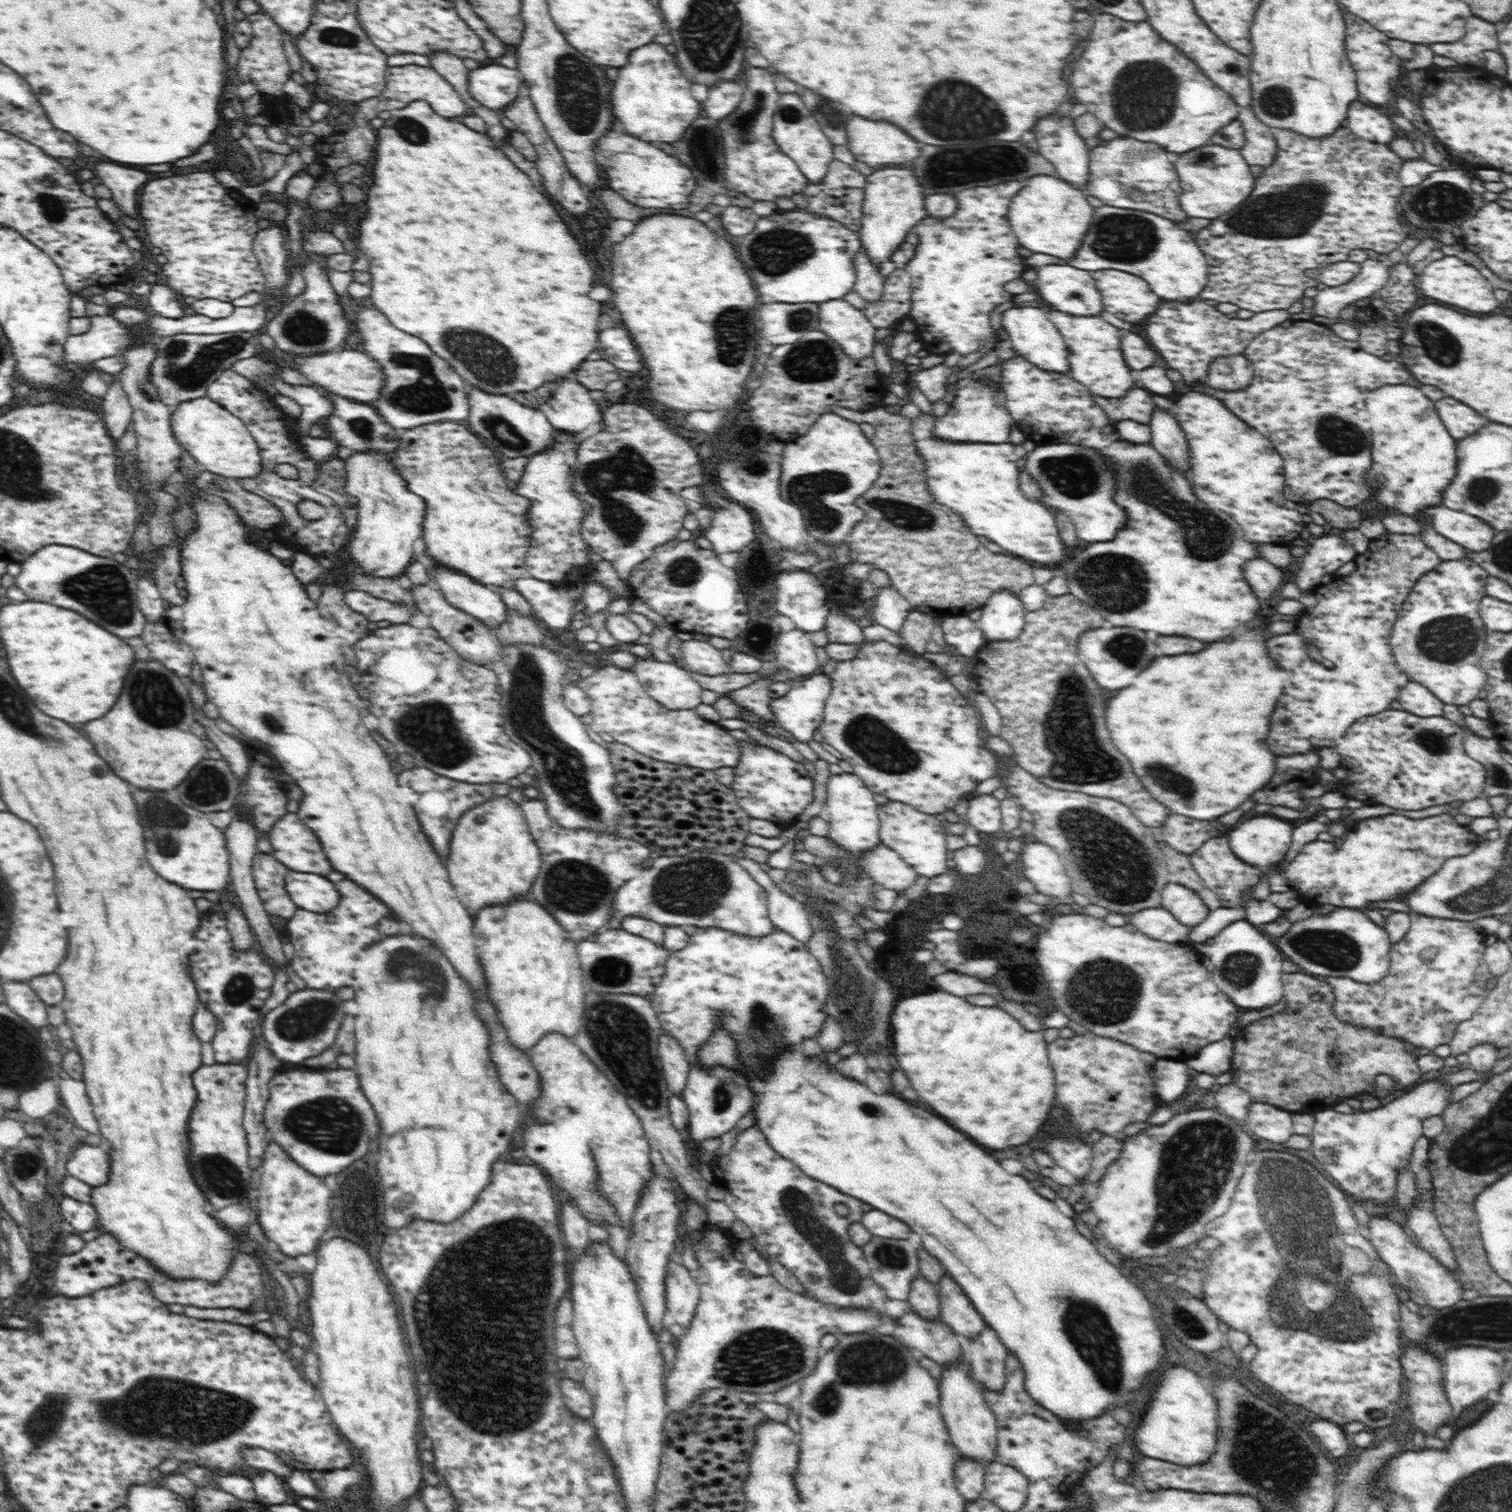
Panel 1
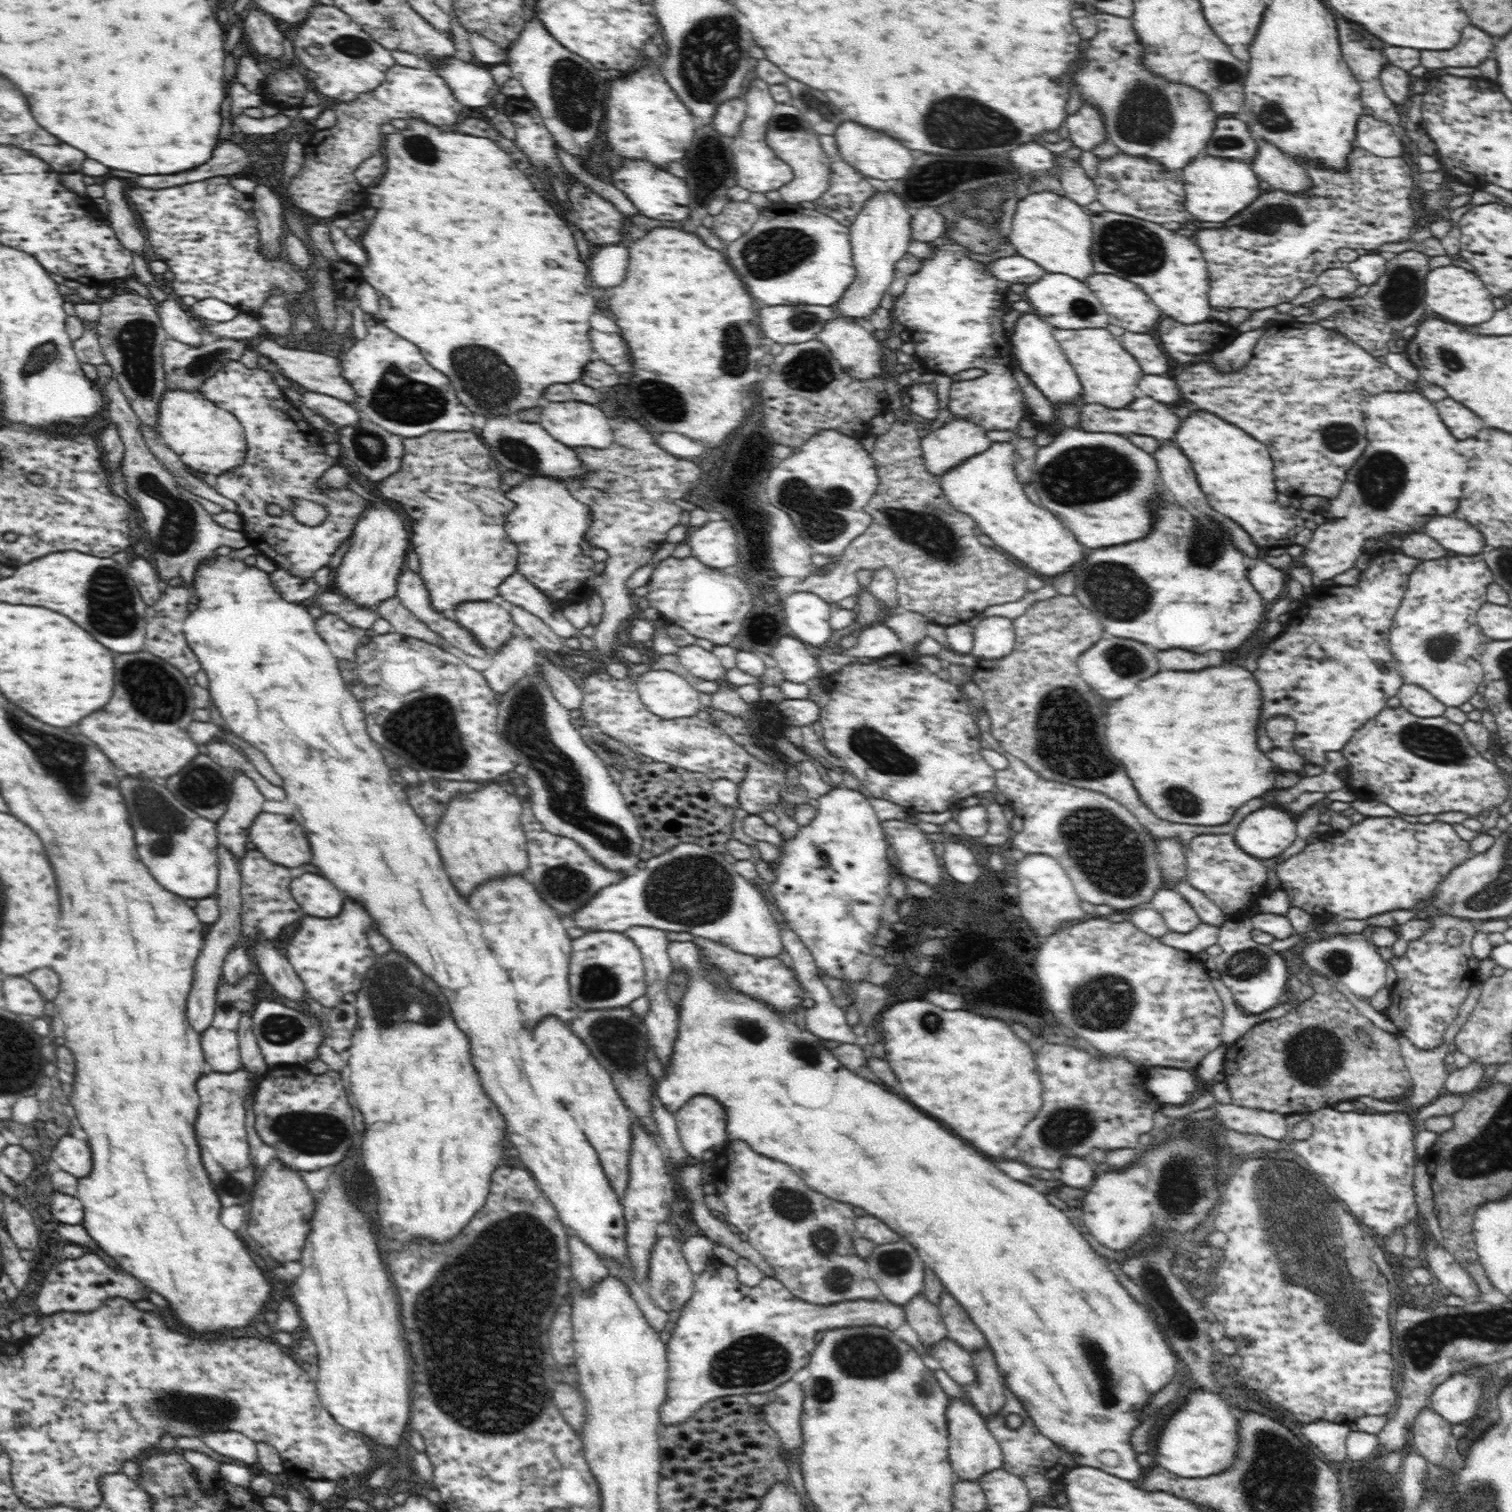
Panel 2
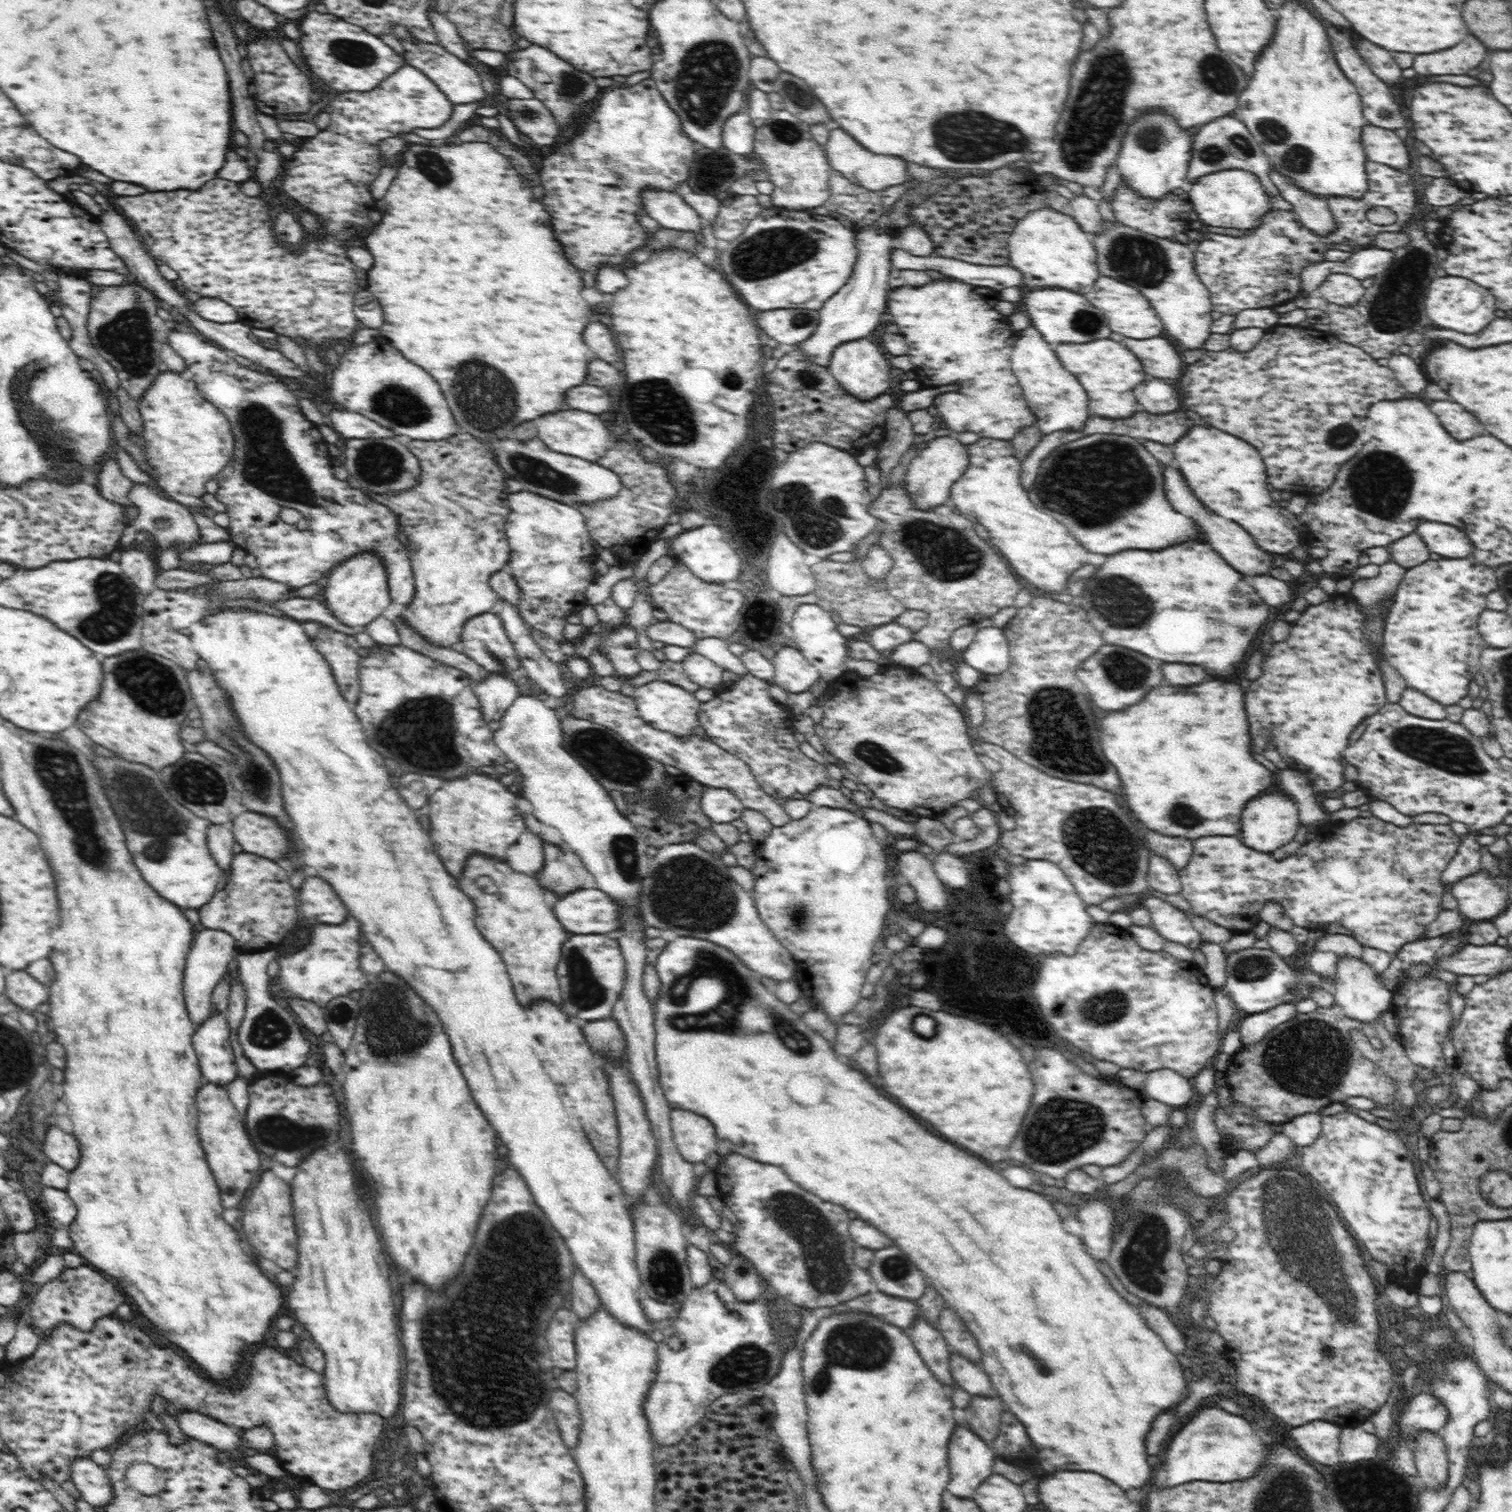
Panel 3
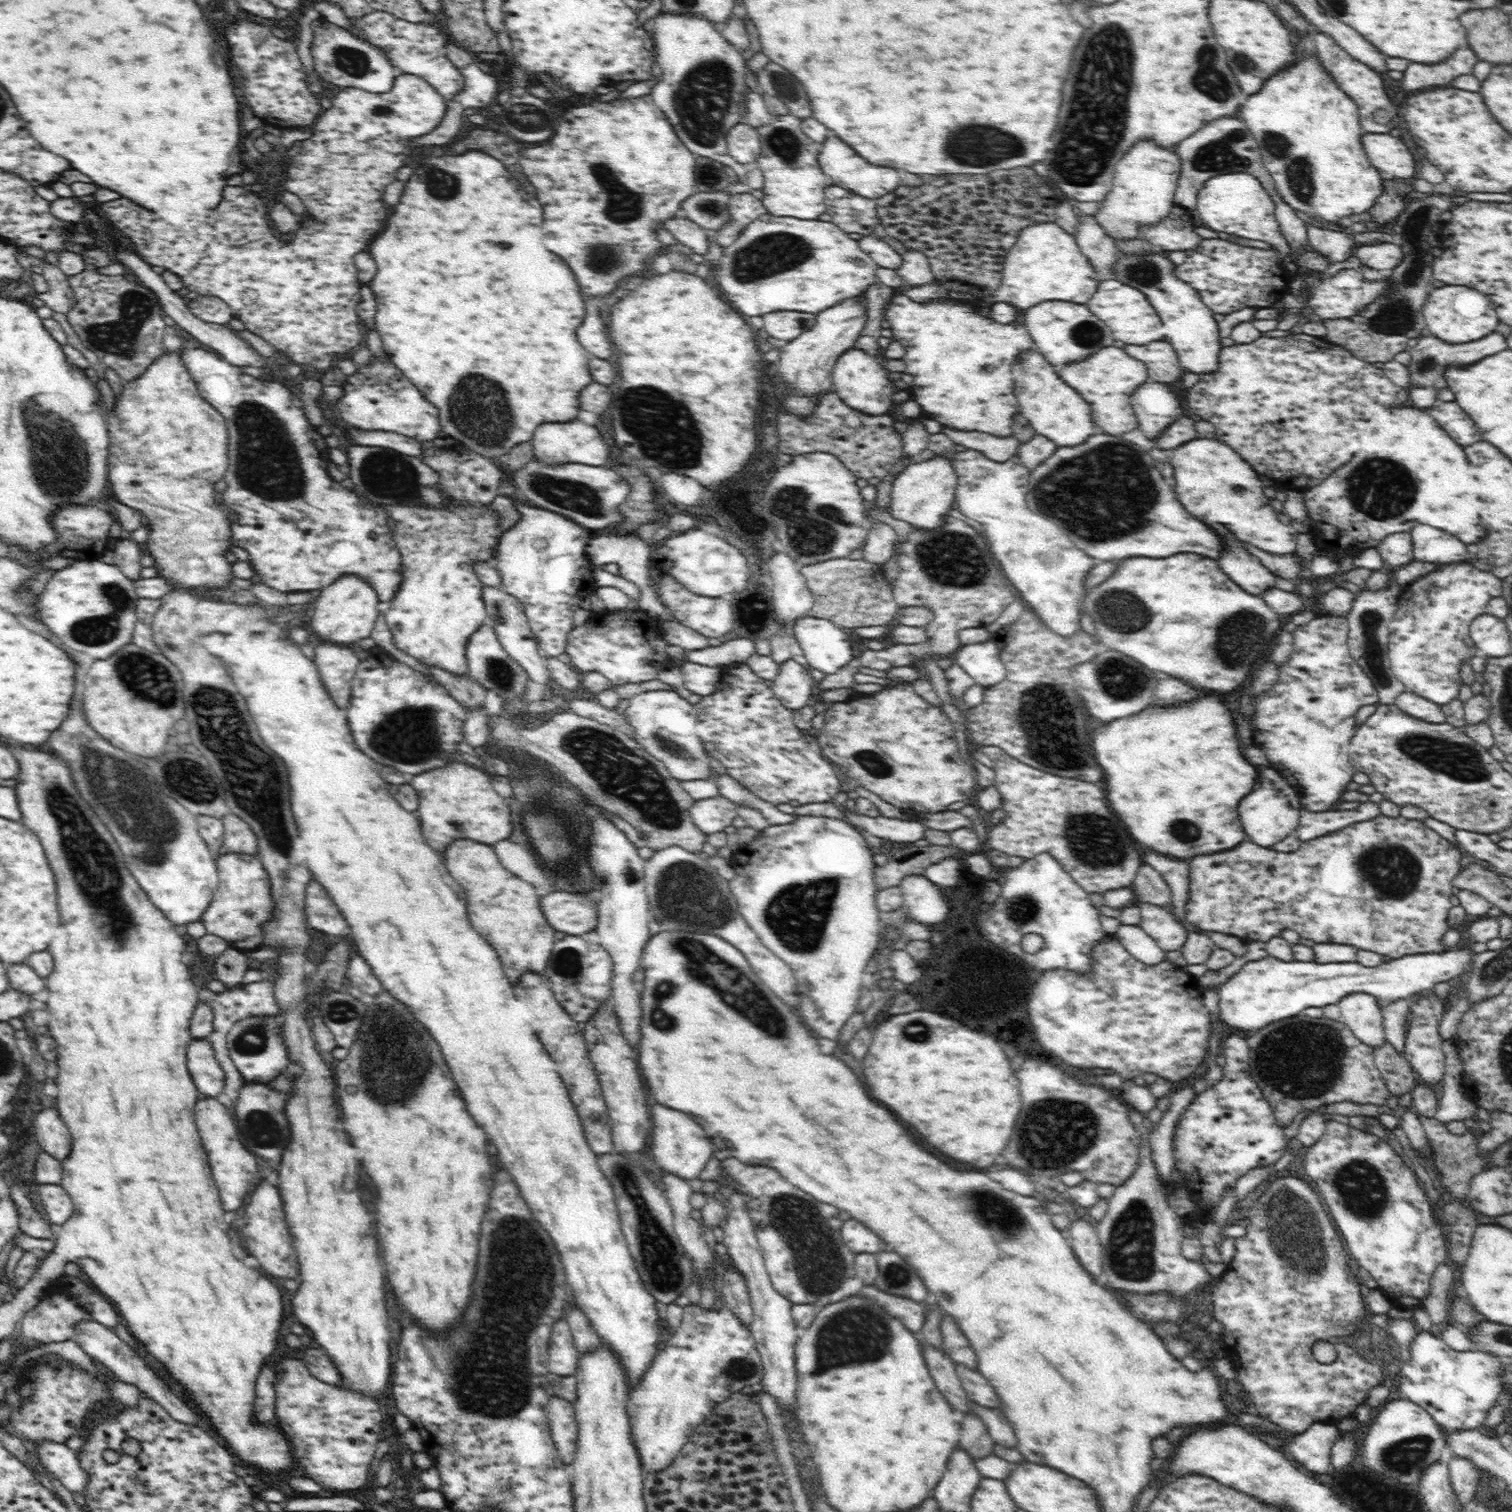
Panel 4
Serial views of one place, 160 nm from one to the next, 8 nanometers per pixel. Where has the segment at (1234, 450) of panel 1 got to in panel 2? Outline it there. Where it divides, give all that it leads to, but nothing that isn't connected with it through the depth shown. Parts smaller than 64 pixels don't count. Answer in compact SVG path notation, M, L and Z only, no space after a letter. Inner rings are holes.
M1194 410L1176 431L1174 442L1180 446L1180 450L1188 456L1188 460L1192 462L1192 468L1196 472L1198 484L1202 488L1202 492L1206 494L1210 506L1224 514L1230 516L1234 522L1238 522L1256 544L1260 546L1274 546L1274 548L1282 548L1282 546L1292 546L1294 536L1300 532L1300 518L1292 518L1288 514L1288 510L1278 504L1276 498L1276 484L1274 484L1274 464L1272 458L1268 454L1268 448L1264 444L1260 444L1256 438L1248 436L1246 432L1242 432L1240 428L1236 428L1234 424L1228 424L1216 416L1212 416L1210 412L1200 412Z

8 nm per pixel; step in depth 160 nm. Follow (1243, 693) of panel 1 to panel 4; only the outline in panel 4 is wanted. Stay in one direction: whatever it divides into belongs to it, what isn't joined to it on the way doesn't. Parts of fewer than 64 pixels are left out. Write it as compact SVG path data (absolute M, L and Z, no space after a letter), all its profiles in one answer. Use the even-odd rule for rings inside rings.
M1208 694L1178 706L1150 706L1144 712L1114 720L1094 730L1092 748L1106 774L1108 802L1134 838L1170 859L1189 860L1196 855L1228 851L1248 840L1238 816L1238 804L1254 788L1256 768L1240 752L1233 714L1224 698Z

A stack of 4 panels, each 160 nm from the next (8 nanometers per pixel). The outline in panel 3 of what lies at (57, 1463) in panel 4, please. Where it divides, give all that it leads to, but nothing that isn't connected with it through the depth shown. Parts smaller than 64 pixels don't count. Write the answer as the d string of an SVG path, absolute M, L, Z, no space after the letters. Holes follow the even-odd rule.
M74 1458L70 1464L70 1477L82 1499L92 1506L104 1506L112 1502L112 1483L104 1467L91 1458Z

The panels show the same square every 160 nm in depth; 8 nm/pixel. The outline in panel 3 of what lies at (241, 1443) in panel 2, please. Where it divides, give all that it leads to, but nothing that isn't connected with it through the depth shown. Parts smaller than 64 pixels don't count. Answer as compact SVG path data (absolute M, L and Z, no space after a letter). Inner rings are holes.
M186 1410L182 1414L178 1412L174 1418L176 1418L179 1427L187 1437L212 1445L225 1453L226 1450L228 1454L232 1450L238 1450L238 1446L242 1442L242 1430L214 1420L205 1414Z

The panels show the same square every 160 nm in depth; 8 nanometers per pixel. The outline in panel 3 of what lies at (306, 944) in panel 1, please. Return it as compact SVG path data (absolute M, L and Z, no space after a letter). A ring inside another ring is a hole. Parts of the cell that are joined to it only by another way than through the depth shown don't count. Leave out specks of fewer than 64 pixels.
M348 916L342 924L316 922L308 946L294 954L280 955L279 971L268 982L268 991L277 1002L304 999L324 1007L333 998L349 995L353 990L360 991L367 983L368 978L360 968L360 924Z

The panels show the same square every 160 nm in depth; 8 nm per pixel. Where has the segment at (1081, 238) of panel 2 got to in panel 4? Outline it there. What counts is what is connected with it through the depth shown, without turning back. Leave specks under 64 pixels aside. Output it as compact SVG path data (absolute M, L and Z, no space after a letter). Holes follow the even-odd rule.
M1044 221L1024 228L1005 256L1001 275L995 292L982 299L989 305L1008 302L1022 310L1049 300L1086 305L1102 280L1080 250L1075 235L1066 232L1056 221Z

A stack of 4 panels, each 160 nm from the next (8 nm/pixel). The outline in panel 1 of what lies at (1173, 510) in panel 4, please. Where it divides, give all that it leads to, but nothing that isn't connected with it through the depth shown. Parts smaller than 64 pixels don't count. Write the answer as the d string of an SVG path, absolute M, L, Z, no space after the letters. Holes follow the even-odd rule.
M1068 443L1038 445L1026 458L1026 470L1040 485L1044 502L1072 516L1078 538L1086 542L1108 542L1114 539L1120 528L1126 526L1124 508L1112 502L1116 486L1114 472L1108 468L1104 458L1096 454L1092 448Z

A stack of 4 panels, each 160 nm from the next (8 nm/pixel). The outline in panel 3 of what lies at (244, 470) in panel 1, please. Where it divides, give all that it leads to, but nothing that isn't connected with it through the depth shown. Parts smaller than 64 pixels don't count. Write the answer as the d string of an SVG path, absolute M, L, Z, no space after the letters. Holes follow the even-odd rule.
M165 368L137 402L144 430L130 430L130 434L155 467L154 474L146 473L156 481L158 495L190 511L208 507L201 499L206 493L204 484L233 458L234 436L228 417L201 395L191 377Z

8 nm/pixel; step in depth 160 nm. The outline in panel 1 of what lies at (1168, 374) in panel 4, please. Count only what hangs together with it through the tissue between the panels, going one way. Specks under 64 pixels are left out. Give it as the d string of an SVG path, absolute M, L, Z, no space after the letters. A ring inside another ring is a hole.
M1125 332L1120 340L1121 351L1127 364L1133 371L1144 370L1148 366L1164 366L1159 353L1137 333Z

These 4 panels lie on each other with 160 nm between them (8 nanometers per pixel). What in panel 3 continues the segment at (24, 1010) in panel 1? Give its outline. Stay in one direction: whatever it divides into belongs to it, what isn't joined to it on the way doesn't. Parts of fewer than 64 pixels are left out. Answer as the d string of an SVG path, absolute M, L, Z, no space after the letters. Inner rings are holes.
M16 970L6 976L4 994L18 1007L34 1010L46 1002L48 998L47 986L42 986L38 980L30 976L25 970Z

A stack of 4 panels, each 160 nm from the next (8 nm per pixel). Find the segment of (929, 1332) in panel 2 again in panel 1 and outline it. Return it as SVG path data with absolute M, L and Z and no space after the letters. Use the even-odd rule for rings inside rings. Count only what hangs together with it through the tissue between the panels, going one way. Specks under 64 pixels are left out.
M918 1273L911 1282L909 1289L907 1301L909 1302L910 1309L922 1317L922 1319L940 1320L938 1286L930 1283L922 1273Z

